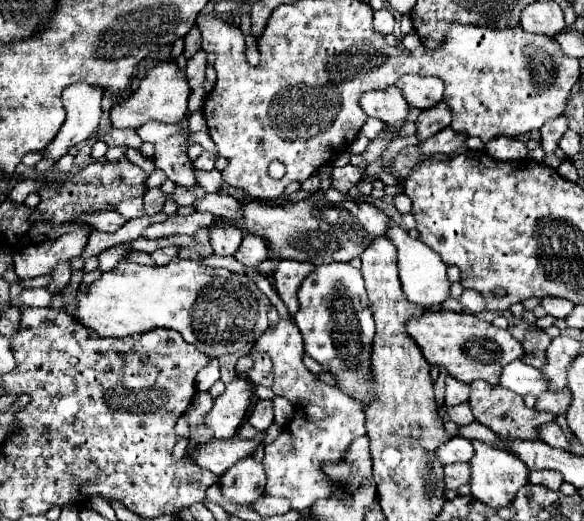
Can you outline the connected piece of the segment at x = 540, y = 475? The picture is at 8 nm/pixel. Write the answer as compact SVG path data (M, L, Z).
M532 470L530 472L530 484L542 484L550 490L558 490L562 484L562 474L554 472L554 470Z

